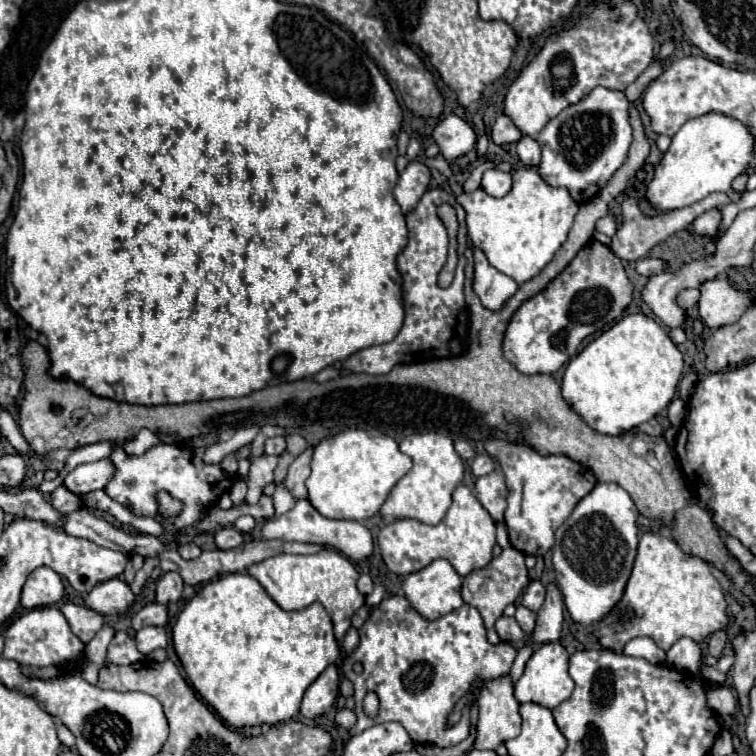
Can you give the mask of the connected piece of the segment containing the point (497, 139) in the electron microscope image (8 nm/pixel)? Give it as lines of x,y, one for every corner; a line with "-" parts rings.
500,115
492,127
492,141
496,145
504,145
504,143
516,143
522,137
522,131
516,129
516,125
510,121
510,117

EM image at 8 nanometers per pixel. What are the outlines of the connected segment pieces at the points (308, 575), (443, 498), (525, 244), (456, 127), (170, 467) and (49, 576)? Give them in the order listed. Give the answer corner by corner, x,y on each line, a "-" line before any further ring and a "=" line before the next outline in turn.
324,549
316,555
282,553
266,561
260,561
258,565
250,565
248,573
266,589
266,593
284,611
298,611
312,605
314,601
320,601
334,623
334,633
338,643
342,641
344,633
350,629
350,617
354,615
354,611
364,605
364,595
356,589
356,581
360,575
354,563
346,555
334,549
=
418,433
408,435
400,443
400,451
410,455
414,465
412,469
396,483
390,497
380,509
380,515
384,519
398,519
398,517
410,517
418,519
428,525
436,525
444,519
450,503
452,503
452,491
464,477
464,461
454,449
454,441
440,433
=
534,169
514,171
514,187
508,195
496,199
482,189
462,193
456,201
466,211
468,237
474,247
482,249
490,265
510,275
518,285
536,277
562,247
568,237
578,203
562,187
550,187
=
458,115
444,117
434,129
434,141
440,147
440,153
448,163
464,157
476,145
474,129
462,121
=
158,445
144,453
142,457
130,457
122,449
116,449
110,459
116,465
116,477
106,485
106,495
116,499
118,503
126,505
130,503
134,507
134,513
142,513
144,517
154,517
158,513
156,493
168,491
174,499
184,503
184,509
178,517
164,521
162,525
168,531
180,531
182,527
188,527
200,519
202,513
206,513
212,505
216,505
218,497
226,493
230,483
236,479
238,471
238,459
234,455
226,455
226,459
218,465
206,465
202,463
204,449
192,449
186,445
=
38,567
30,573
22,587
22,607
36,609
44,605
58,603
64,595
62,577
50,567

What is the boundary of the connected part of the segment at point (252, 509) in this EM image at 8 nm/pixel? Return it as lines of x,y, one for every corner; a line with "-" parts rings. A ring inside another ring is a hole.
262,495
260,497
260,503
258,505
250,505
248,507
248,513
258,519
258,521
264,521
264,519
270,519
274,515
274,505
272,505
272,499

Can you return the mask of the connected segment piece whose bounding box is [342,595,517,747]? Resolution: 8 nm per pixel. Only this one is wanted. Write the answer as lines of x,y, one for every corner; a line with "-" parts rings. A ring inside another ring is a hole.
390,595
370,613
358,631
360,645
342,665
344,675
354,683
354,713
358,717
356,725
348,729
350,735
358,735
376,723
398,721
414,743
434,743
438,747
458,745
470,735
470,711
464,711
460,721
448,727
448,715
454,705
478,677
496,679
506,675
517,655
512,645
490,645
486,641
482,615
466,603
436,621
428,621
406,597
-
356,661
362,663
362,673
352,671
-
368,691
374,691
380,699
376,719
366,717
362,711
362,699

